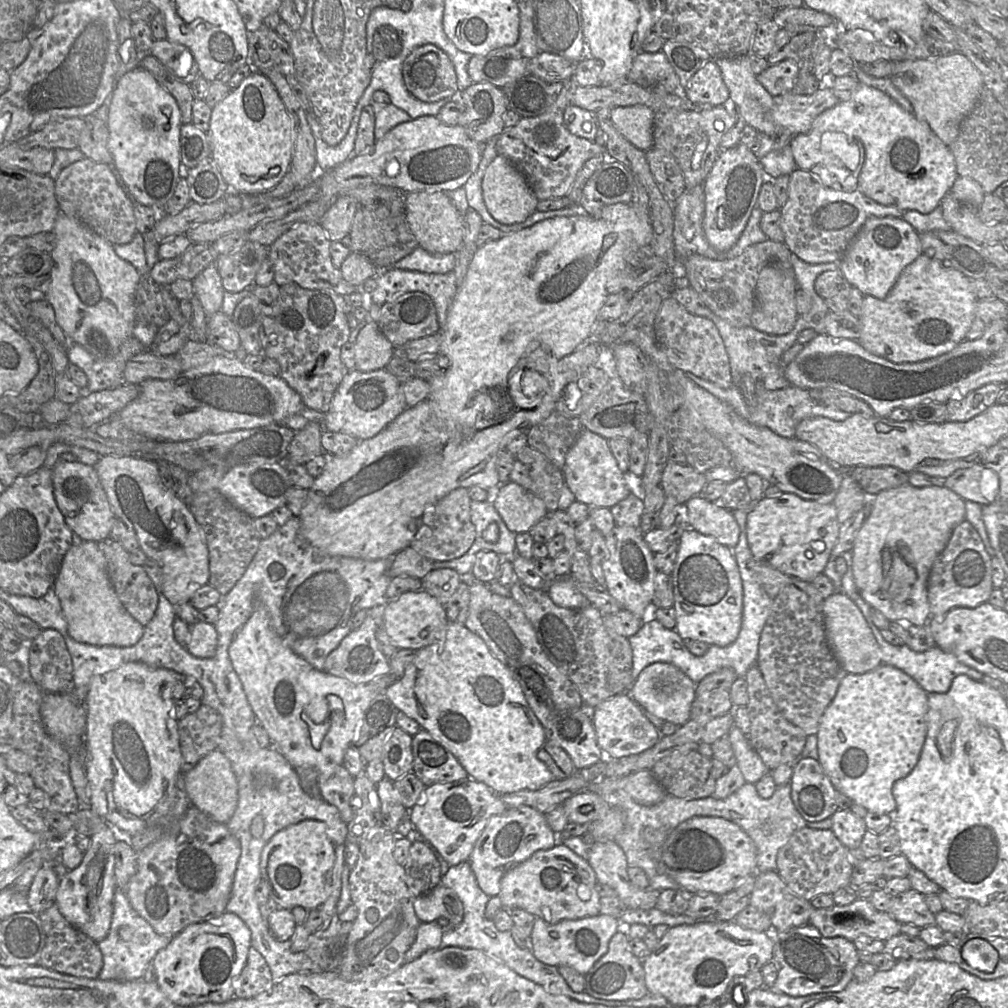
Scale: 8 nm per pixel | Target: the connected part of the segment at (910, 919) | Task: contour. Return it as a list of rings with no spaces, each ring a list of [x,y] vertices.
[[[910,889],[896,897],[892,897],[888,913],[901,924],[912,924],[924,928],[936,924],[933,914],[924,900],[923,894]]]

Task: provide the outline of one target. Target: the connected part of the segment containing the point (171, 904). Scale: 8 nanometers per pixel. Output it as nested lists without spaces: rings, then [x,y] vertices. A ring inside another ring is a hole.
[[[191,805],[158,839],[137,852],[137,871],[123,890],[131,906],[158,934],[175,936],[189,925],[226,911],[240,854],[240,842],[227,825]]]

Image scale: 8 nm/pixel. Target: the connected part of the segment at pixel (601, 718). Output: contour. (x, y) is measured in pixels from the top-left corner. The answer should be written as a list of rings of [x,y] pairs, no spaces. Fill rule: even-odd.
[[[627,694],[614,695],[594,707],[592,723],[603,762],[640,754],[652,748],[662,737],[660,730],[643,716]]]

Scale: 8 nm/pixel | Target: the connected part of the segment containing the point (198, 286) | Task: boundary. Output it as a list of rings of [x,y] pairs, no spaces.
[[[215,262],[191,281],[194,295],[199,298],[207,318],[221,310],[224,288]]]

